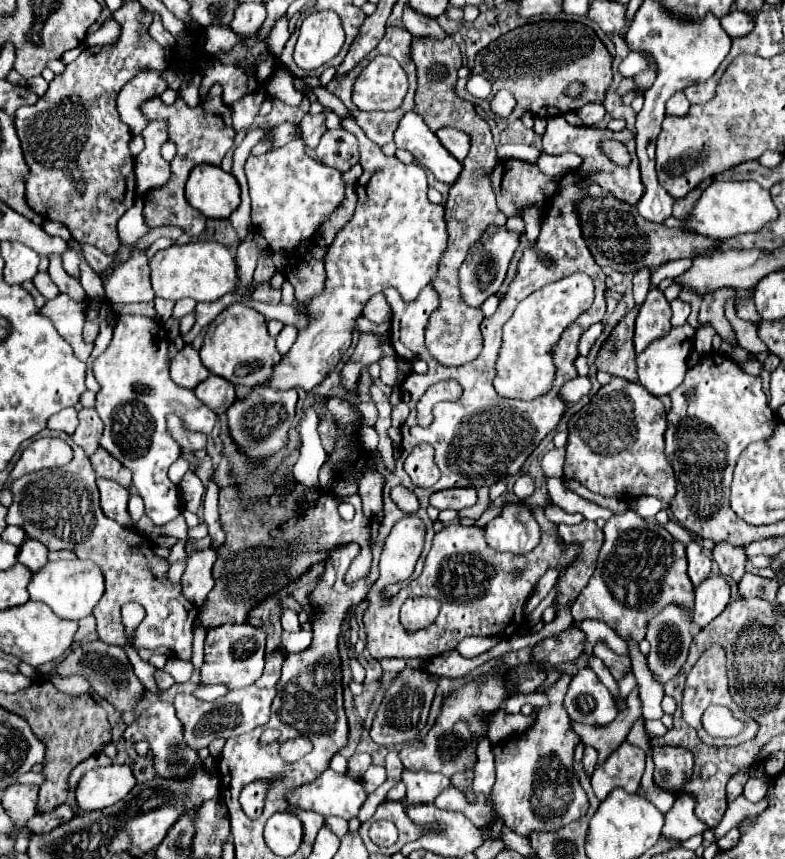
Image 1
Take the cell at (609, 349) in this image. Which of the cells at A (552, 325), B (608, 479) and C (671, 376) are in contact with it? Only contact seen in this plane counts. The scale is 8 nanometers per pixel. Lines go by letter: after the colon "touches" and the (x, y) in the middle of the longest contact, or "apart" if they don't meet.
A: apart
B: touches (624, 378)
C: touches (636, 368)

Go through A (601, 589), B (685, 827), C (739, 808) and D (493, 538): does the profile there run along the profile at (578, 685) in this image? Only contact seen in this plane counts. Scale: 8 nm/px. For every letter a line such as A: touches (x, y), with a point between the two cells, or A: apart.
A: apart
B: apart
C: apart
D: apart

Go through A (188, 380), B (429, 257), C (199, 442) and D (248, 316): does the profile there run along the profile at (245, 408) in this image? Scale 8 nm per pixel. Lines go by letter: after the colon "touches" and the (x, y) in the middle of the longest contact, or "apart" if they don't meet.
A: apart
B: touches (279, 388)
C: apart
D: touches (255, 386)

